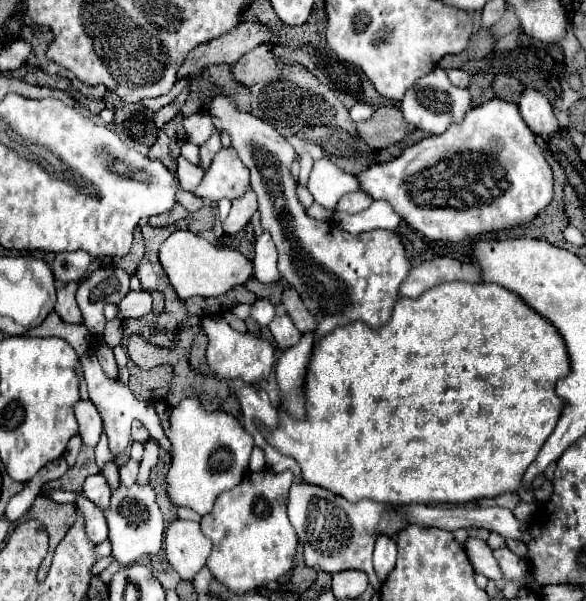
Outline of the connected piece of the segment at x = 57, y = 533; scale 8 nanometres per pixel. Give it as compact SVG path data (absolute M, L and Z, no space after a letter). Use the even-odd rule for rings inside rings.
M39 495L33 503L33 507L29 509L27 519L35 519L35 521L43 523L43 527L45 527L49 536L48 553L37 573L39 582L46 578L55 547L65 537L67 531L71 529L71 525L75 523L75 517L77 517L77 505L75 503L55 503L45 495Z

